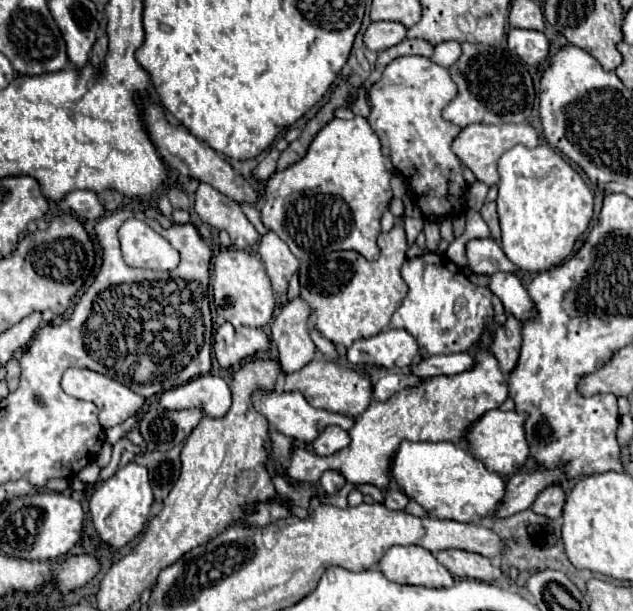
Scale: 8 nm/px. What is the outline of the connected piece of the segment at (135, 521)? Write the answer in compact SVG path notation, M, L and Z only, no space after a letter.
M129 462L95 490L89 502L89 510L93 516L93 526L101 536L101 540L115 548L121 548L129 544L143 530L149 518L151 504L153 504L153 490L149 484L147 468L143 468L137 462Z

